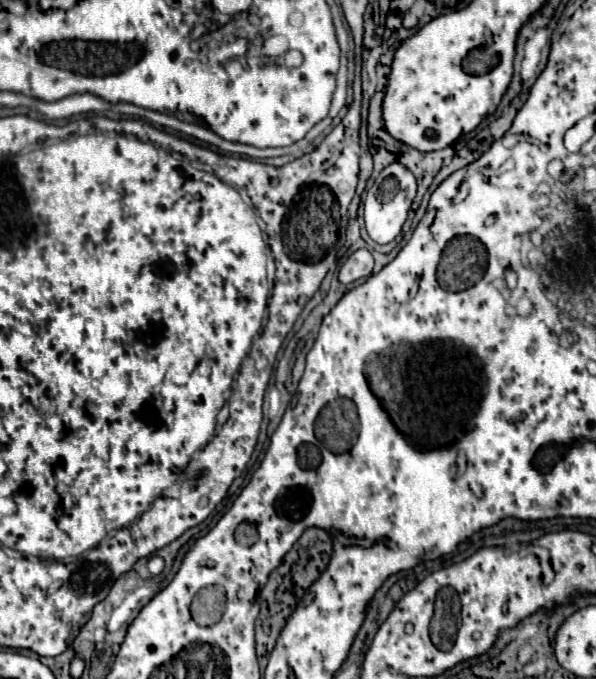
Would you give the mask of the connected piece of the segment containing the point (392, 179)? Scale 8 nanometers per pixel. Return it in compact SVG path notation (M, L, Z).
M388 165L378 179L374 181L374 185L368 189L366 201L364 201L364 219L366 219L366 231L370 235L372 241L376 243L390 243L394 241L408 217L410 205L416 197L416 177L412 175L412 171L408 171L404 165Z

